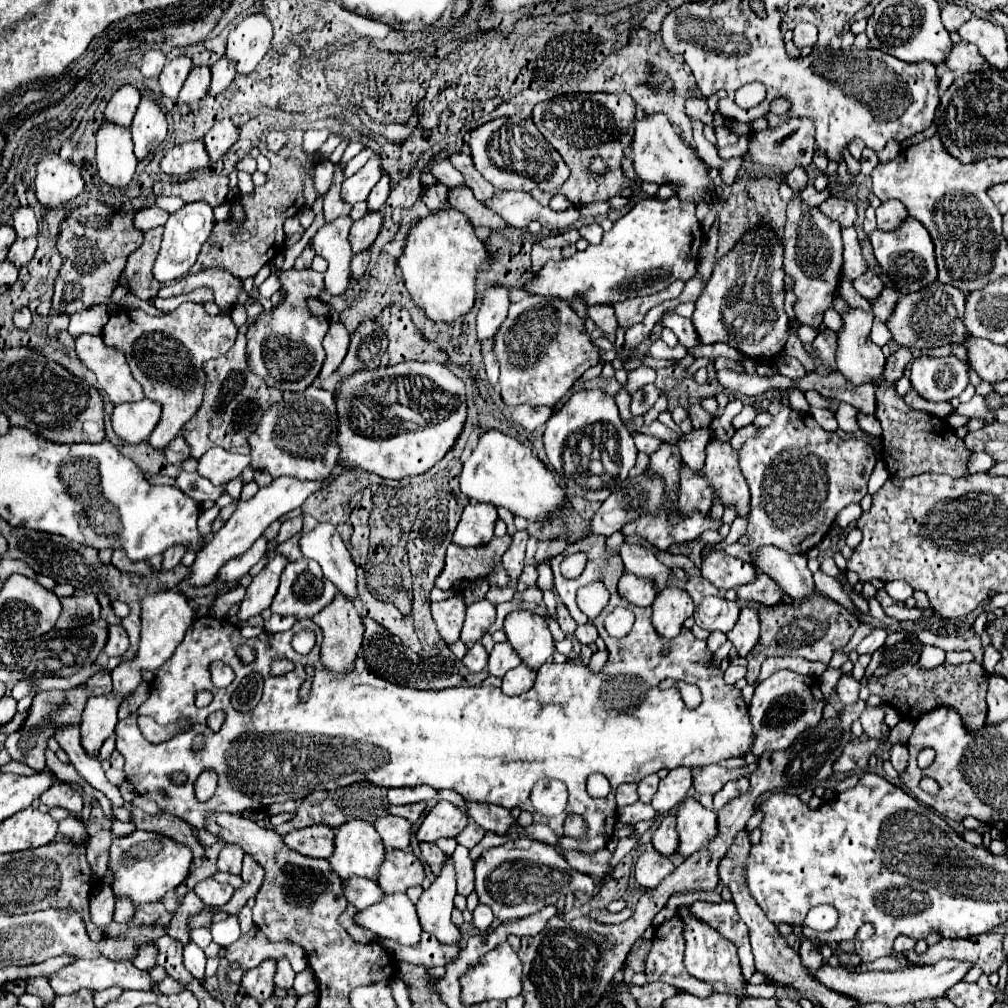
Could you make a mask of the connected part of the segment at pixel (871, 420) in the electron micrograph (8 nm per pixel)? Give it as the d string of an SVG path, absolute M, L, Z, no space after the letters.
M858 413L858 423L860 423L860 427L862 427L866 433L872 433L872 435L882 435L880 421L878 421L874 415L864 415L864 413Z

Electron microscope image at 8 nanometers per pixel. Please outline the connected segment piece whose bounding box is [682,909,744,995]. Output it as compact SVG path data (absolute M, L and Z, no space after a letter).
M682 909L682 917L684 917L684 939L686 939L684 965L686 965L688 973L694 975L696 979L712 983L718 993L736 993L736 995L742 995L744 981L742 981L742 975L740 975L736 947L730 945L730 941L724 939L710 925L706 925L706 923L690 917L686 909Z

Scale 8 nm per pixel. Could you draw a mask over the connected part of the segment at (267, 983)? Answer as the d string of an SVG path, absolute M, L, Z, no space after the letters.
M266 959L262 961L258 967L248 969L246 977L242 977L242 989L252 995L260 1005L274 995L274 969L276 969L276 961L274 959Z

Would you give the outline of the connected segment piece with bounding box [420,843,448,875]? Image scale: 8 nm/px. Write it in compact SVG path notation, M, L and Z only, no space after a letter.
M420 843L420 851L422 851L424 861L430 865L432 873L438 875L440 867L442 867L442 863L446 863L448 855L438 845L434 845L434 843Z

